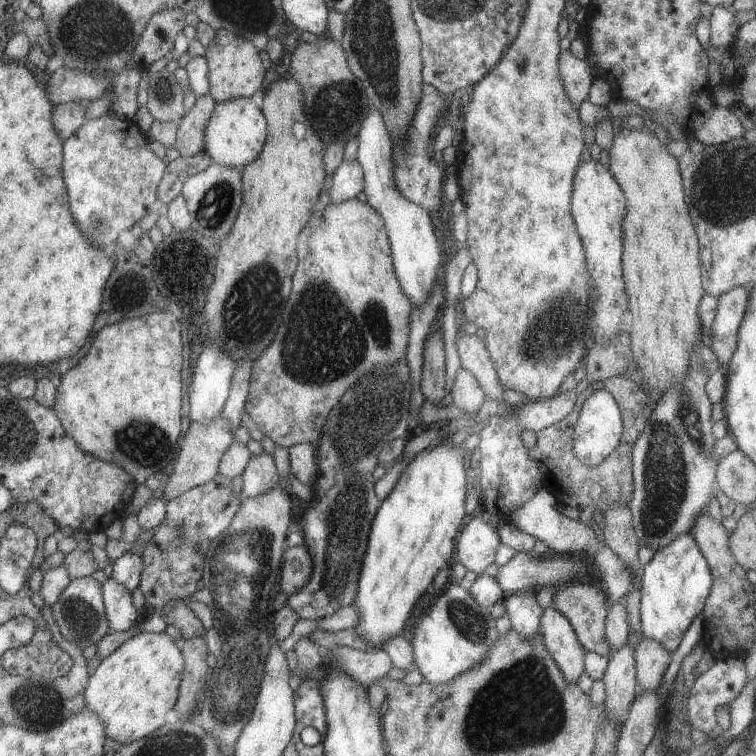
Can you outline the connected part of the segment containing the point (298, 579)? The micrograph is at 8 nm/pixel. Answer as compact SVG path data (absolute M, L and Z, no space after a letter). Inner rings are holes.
M304 544L285 550L279 578L282 592L289 597L299 591L308 582L312 569L312 559Z

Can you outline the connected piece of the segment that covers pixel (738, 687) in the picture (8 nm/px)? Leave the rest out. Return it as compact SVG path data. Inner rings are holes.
M730 654L726 660L714 663L706 672L695 678L694 686L689 689L690 695L687 698L689 724L694 729L705 732L708 739L717 739L724 730L716 721L716 708L736 699L746 684L744 656Z

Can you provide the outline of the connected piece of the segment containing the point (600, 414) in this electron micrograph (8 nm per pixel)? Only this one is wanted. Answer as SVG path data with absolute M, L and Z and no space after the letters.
M606 389L594 391L582 405L575 424L573 436L574 454L589 467L600 464L619 445L623 429L623 418L617 400Z

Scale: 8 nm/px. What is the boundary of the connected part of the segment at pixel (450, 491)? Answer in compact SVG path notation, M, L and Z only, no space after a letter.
M451 438L431 448L426 447L408 463L390 495L381 502L373 520L353 603L360 608L362 617L355 631L373 646L373 650L380 649L384 641L403 632L416 600L428 590L438 570L454 562L457 536L468 518L464 501L472 480L466 458L468 451L464 450L464 443L452 443Z

